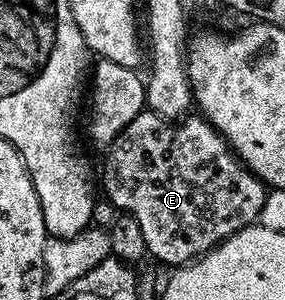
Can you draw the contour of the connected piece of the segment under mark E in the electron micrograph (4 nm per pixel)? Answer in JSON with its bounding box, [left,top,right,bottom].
[101,109,269,269]

